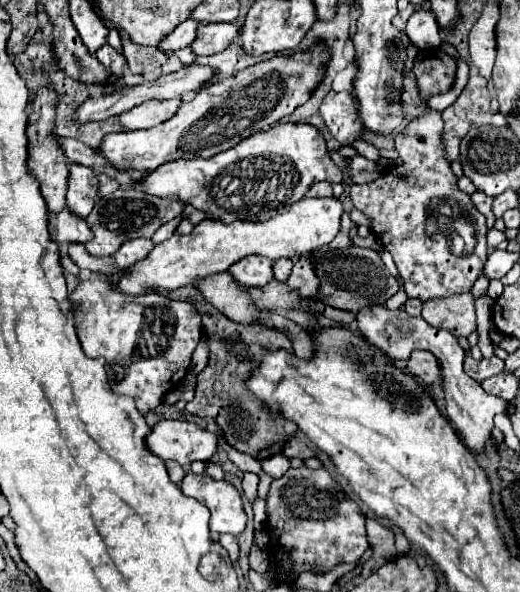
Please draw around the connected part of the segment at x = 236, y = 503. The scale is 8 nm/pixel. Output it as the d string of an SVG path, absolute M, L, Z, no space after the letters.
M188 471L184 481L180 483L180 489L184 491L184 495L198 499L210 509L210 531L230 533L234 537L244 533L248 517L240 491L232 483L228 483L226 479L216 481L208 475L196 475Z

